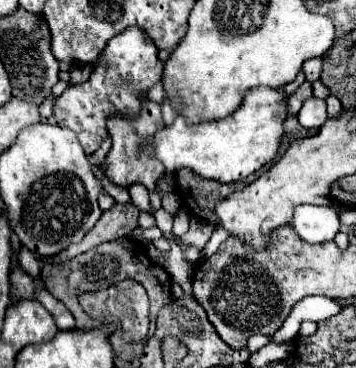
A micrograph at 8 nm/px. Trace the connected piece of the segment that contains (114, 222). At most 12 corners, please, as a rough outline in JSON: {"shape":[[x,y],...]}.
{"shape":[[116,203],[76,245],[56,255],[70,261],[106,241],[128,237],[138,227],[138,207]]}

